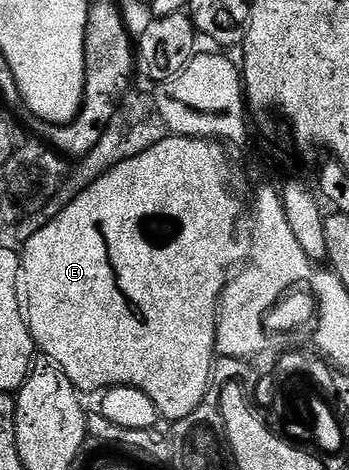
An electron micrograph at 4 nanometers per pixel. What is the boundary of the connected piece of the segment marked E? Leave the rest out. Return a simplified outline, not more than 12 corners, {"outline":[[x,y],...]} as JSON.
{"outline":[[163,137],[22,245],[37,350],[168,423],[212,385],[236,205]]}

